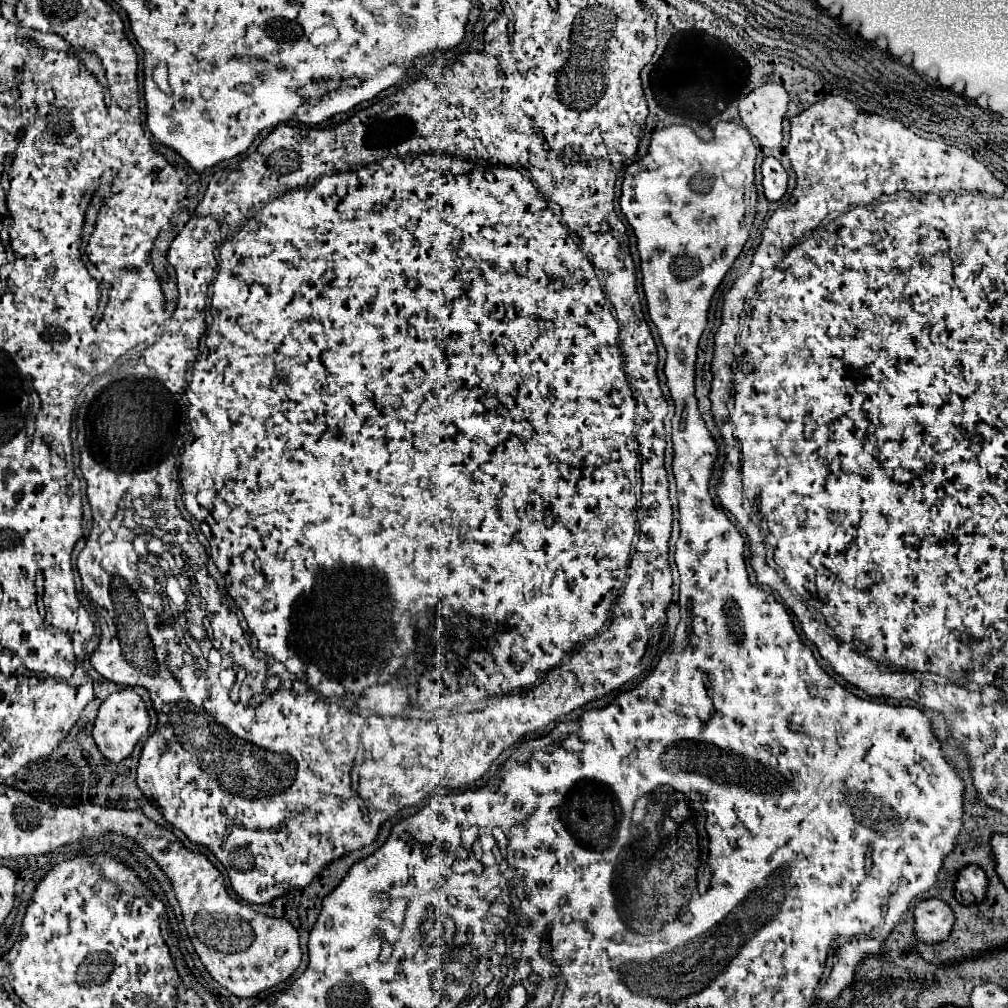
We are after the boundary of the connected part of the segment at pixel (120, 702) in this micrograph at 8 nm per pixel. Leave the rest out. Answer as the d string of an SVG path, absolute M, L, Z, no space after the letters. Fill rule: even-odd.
M130 689L112 693L98 709L98 717L92 729L92 737L100 749L100 753L110 759L112 763L120 763L124 757L128 757L134 751L134 745L138 739L148 731L150 727L150 717L146 711L144 701Z

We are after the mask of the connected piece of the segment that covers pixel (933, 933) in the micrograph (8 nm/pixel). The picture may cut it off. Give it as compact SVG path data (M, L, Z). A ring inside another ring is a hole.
M926 899L914 907L914 933L924 943L940 943L954 925L952 909L940 899Z

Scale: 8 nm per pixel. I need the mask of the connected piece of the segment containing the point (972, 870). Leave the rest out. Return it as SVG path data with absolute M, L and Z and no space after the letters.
M966 865L956 875L954 897L960 905L972 905L972 897L976 903L982 903L986 897L986 873L976 865Z

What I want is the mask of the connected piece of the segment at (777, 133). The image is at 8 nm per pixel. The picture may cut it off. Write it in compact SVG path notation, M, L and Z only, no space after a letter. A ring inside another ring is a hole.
M778 83L756 87L740 99L740 119L762 147L776 149L782 143L782 119L788 109L788 93Z

